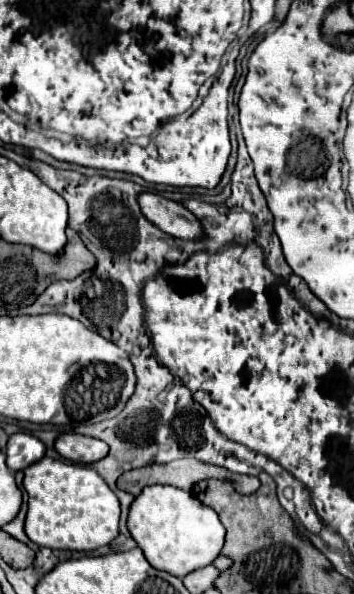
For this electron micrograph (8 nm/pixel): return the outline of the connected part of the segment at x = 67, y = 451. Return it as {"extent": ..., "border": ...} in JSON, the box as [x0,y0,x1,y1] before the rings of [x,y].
{"extent":[56,434,108,464],"border":[[[62,434],[56,440],[56,450],[66,460],[72,460],[76,464],[90,464],[102,460],[108,454],[108,444],[80,434]]]}

